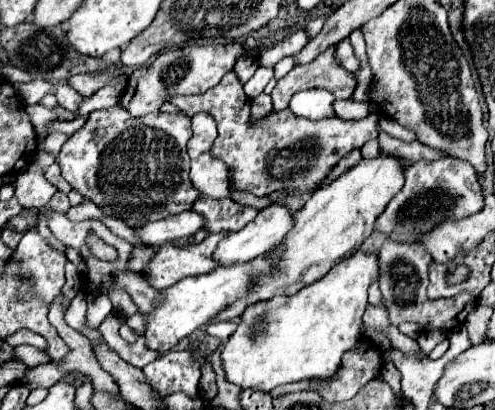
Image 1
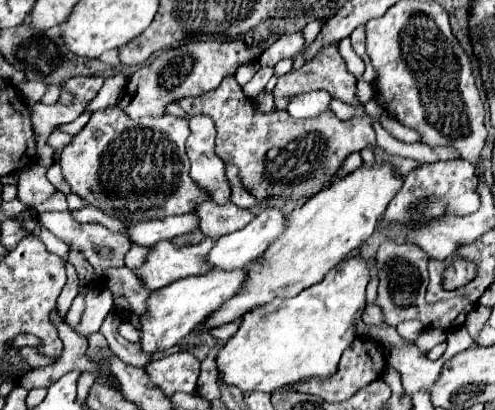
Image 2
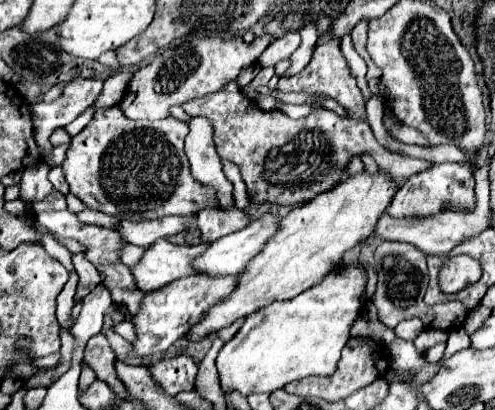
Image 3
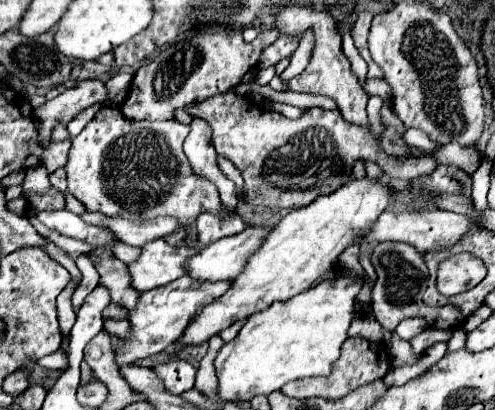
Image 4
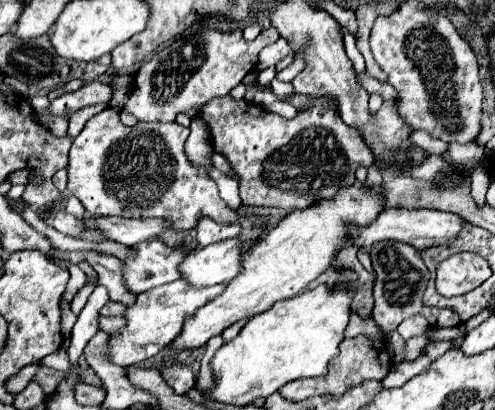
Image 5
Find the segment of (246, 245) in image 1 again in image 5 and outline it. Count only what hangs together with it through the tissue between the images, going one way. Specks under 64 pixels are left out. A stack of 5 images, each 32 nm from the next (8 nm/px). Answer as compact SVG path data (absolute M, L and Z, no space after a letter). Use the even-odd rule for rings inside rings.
M236 238L198 248L184 258L180 274L192 288L208 288L228 282L240 270L240 256L244 256L246 250L246 244Z

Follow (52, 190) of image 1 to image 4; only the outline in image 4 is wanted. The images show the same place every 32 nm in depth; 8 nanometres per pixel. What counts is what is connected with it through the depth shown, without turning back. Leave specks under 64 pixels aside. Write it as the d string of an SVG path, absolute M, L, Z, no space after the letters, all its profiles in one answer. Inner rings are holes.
M28 168L22 186L24 186L24 192L44 192L50 186L50 180L44 168Z

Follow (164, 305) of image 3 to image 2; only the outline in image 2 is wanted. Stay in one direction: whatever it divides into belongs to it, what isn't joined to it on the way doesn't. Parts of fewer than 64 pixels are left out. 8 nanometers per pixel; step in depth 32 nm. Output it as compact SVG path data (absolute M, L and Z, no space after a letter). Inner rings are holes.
M248 268L240 272L206 272L200 276L188 276L172 282L166 288L160 288L150 294L146 300L146 312L138 316L140 320L140 350L146 354L164 352L176 344L176 340L190 334L198 324L206 320L210 312L214 312L228 296L234 296L240 290L240 280L244 278Z

